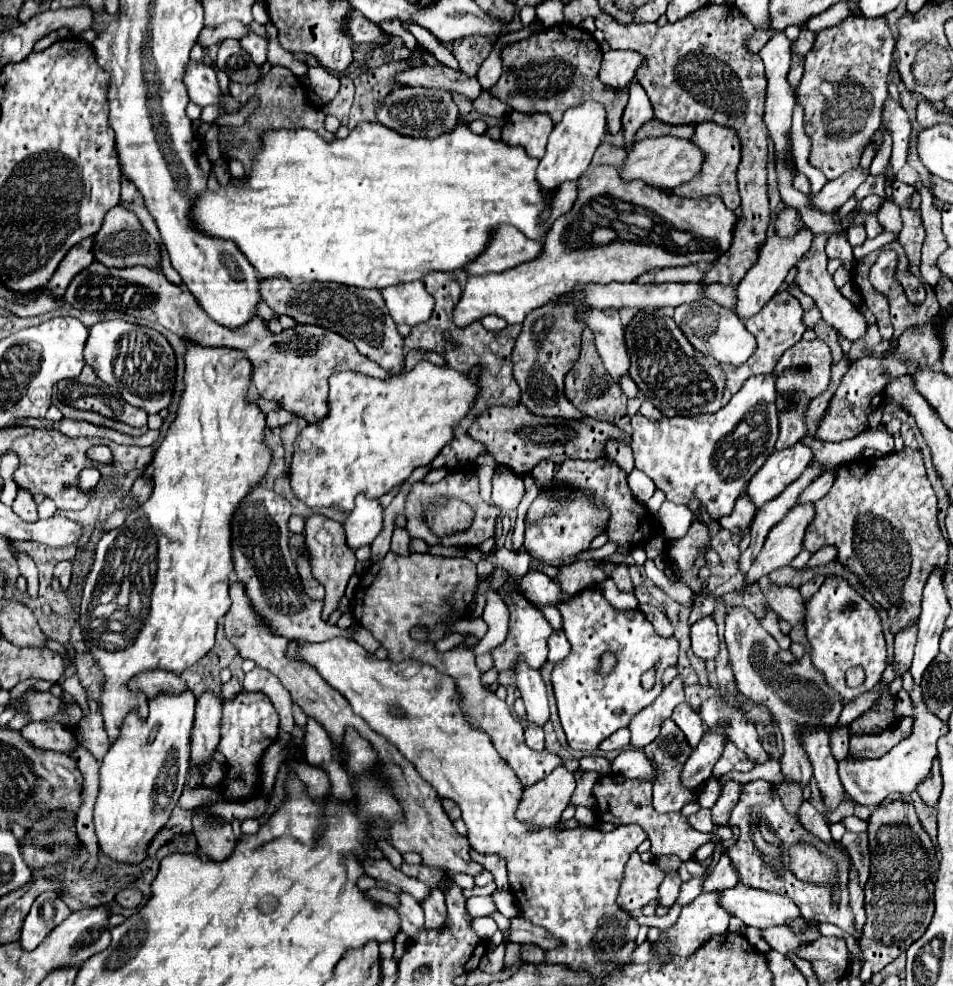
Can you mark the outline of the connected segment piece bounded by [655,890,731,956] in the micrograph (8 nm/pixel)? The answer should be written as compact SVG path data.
M715 890L709 894L699 894L691 904L687 904L681 910L677 924L671 930L661 934L661 938L655 942L655 950L673 952L679 956L691 956L705 940L709 940L709 936L713 936L713 932L727 932L729 918L731 918L731 914L721 906L721 892Z

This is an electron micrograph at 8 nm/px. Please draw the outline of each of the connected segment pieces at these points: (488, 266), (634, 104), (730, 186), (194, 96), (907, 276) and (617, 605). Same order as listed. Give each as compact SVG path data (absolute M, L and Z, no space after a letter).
M501 228L497 236L493 236L493 244L489 244L489 252L477 258L477 264L469 264L465 272L469 274L489 274L503 272L513 266L535 260L543 250L541 240L529 240L517 228Z
M633 82L633 88L629 88L629 102L623 112L623 138L625 138L625 150L631 150L635 146L635 134L637 130L653 118L653 108L649 104L649 98L639 82Z
M701 122L695 128L693 142L705 152L705 168L701 170L701 176L697 180L691 180L689 184L681 184L681 188L675 188L673 194L681 194L687 198L703 198L703 196L719 196L727 206L737 208L739 206L739 192L737 192L737 166L741 162L741 140L737 136L737 130L729 126L721 126L715 122Z
M187 64L187 72L185 72L185 86L189 92L191 102L199 104L199 106L221 106L227 104L229 114L239 112L241 104L229 94L221 94L219 82L217 82L217 74L211 66L207 64Z
M891 242L887 244L885 248L893 248L897 254L899 254L899 266L897 266L897 280L903 284L905 292L907 292L907 298L913 306L917 306L919 302L925 300L925 288L923 288L923 282L919 278L915 278L911 272L909 272L909 260L907 260L907 254L903 250L903 246L899 242Z
M611 578L603 580L601 584L597 584L597 588L601 590L601 594L605 596L605 600L615 608L615 610L635 610L639 606L635 594L627 594L627 592L621 592Z

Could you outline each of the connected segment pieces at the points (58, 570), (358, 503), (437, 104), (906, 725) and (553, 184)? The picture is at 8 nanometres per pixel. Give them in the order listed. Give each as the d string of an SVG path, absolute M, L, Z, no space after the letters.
M63 560L55 566L55 578L61 582L61 588L67 590L67 586L71 582L71 560Z
M359 494L355 498L355 508L345 520L347 544L357 550L359 546L371 544L383 528L383 506L377 500Z
M399 88L393 90L387 98L385 104L381 106L381 110L377 112L377 120L387 126L393 128L395 132L403 134L403 136L415 136L415 138L433 138L439 136L441 132L453 130L459 122L459 114L457 114L457 106L451 98L451 92L447 90L431 90L431 88Z
M901 718L901 724L893 728L893 732L881 732L881 734L861 734L850 738L849 754L853 758L877 758L889 752L901 738L909 736L913 730L913 718Z
M587 100L579 106L569 108L563 114L563 120L549 134L547 152L539 162L537 180L539 180L541 188L551 194L561 182L579 180L581 172L585 172L585 168L591 164L591 158L593 158L595 150L601 146L601 140L605 134L607 134L607 114L599 102Z

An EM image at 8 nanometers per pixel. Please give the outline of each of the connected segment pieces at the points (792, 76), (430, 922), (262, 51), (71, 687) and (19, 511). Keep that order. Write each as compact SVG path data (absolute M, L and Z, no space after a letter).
M793 56L791 70L789 70L789 82L793 84L793 92L795 96L797 84L799 84L799 80L801 80L801 72L803 72L803 58L801 58L801 56Z
M433 888L429 900L423 900L423 912L425 912L425 928L441 930L447 924L447 906L445 906L445 894L439 888Z
M251 32L249 36L245 36L241 40L241 46L251 54L251 58L253 58L253 62L257 66L261 66L261 64L267 62L267 40L265 38L261 38L261 36L257 36L257 34Z
M73 675L61 684L64 691L71 694L75 701L79 704L83 714L88 716L90 713L86 691L83 689L77 675Z
M19 488L17 498L15 498L15 502L13 502L11 508L13 508L13 512L17 516L21 516L27 522L35 522L39 518L37 516L37 502L33 500L33 494L27 488Z

